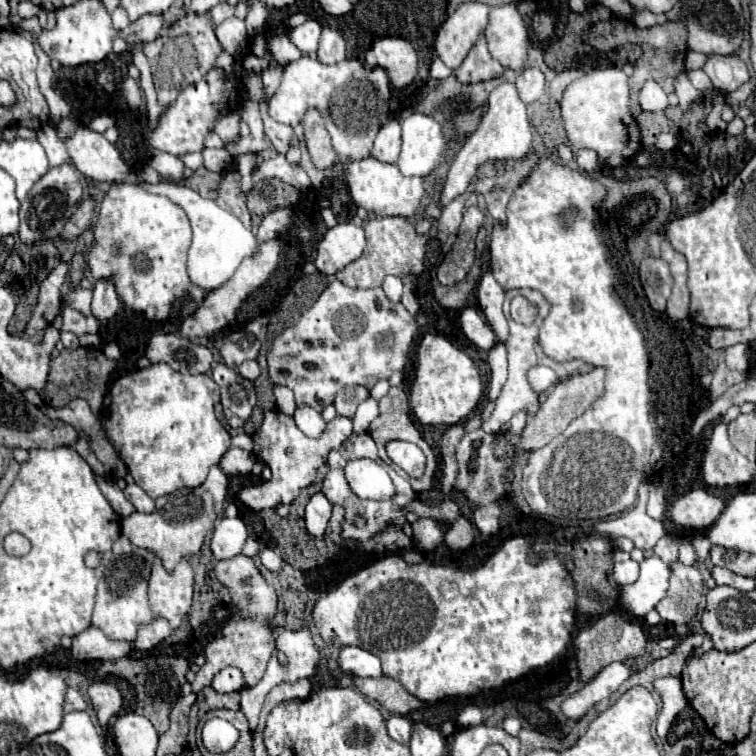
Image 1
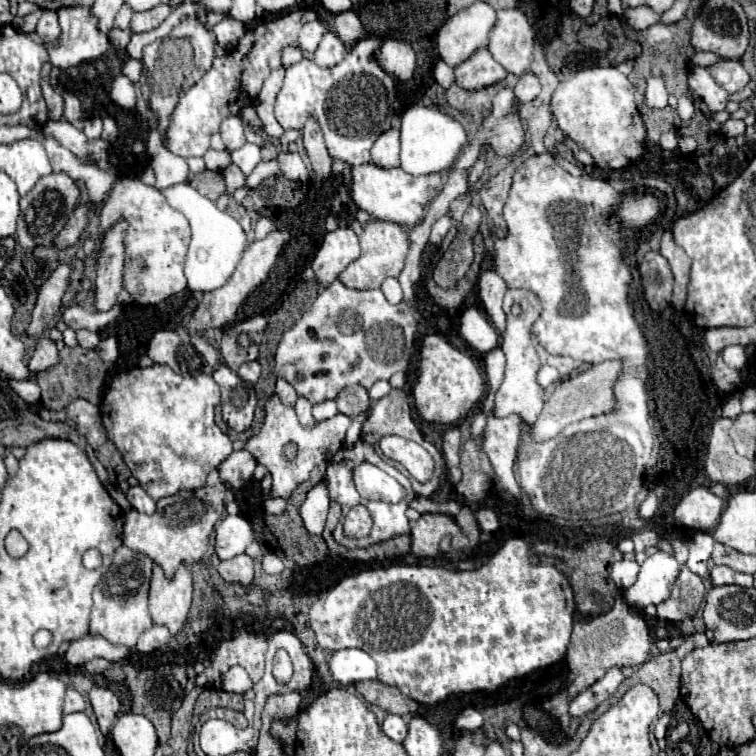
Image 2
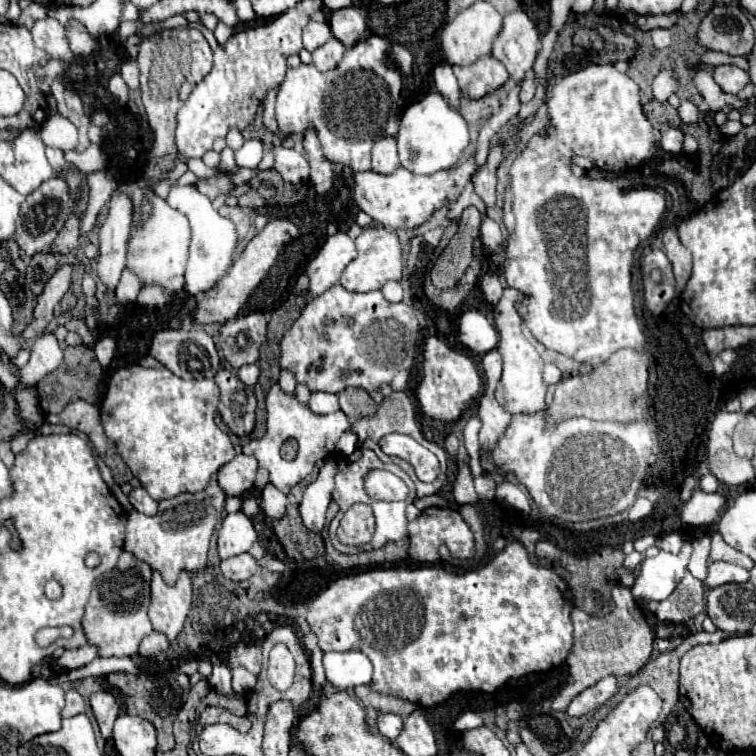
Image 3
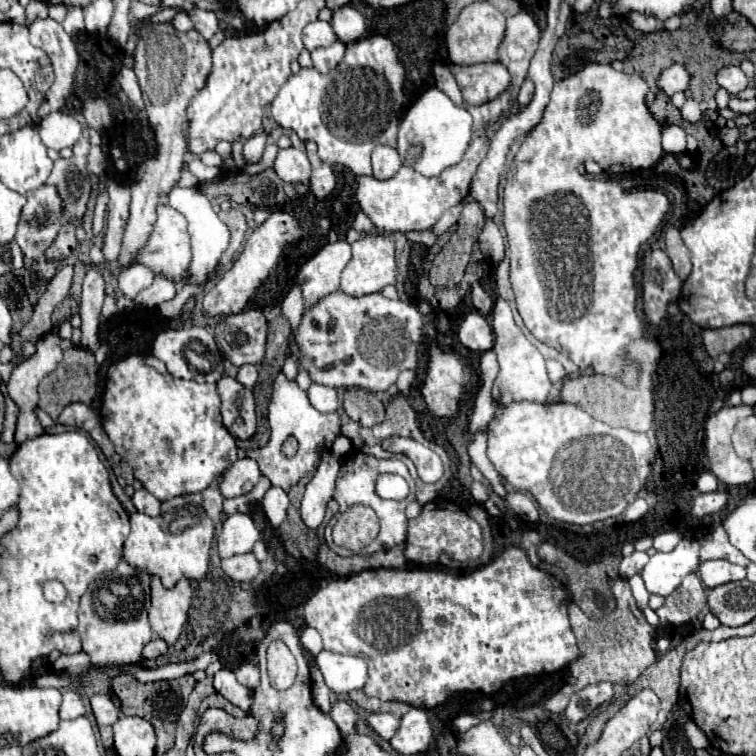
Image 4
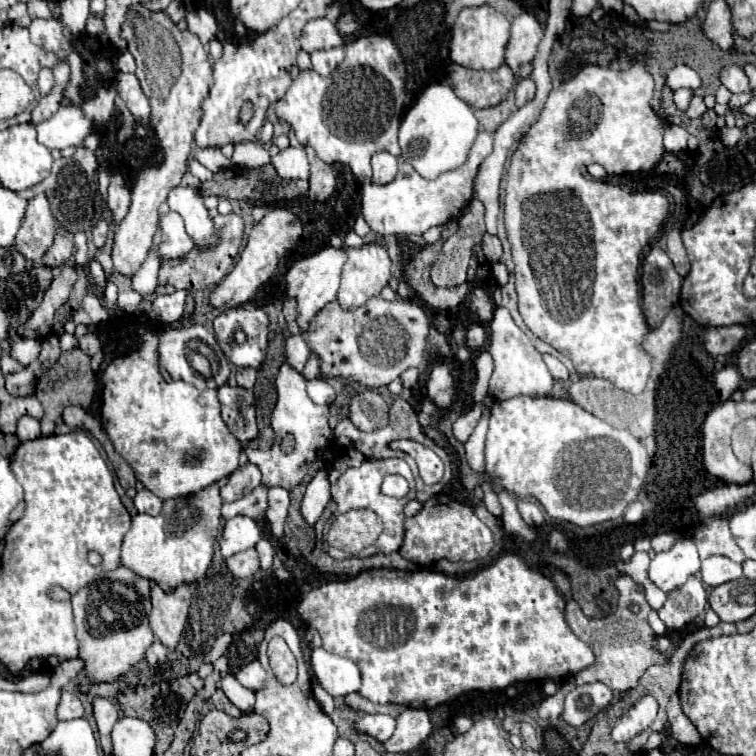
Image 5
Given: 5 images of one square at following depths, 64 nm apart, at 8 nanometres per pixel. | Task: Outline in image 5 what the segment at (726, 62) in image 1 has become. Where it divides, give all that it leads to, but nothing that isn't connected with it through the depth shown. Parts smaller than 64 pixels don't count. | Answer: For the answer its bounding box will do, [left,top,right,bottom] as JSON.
[720,66,750,92]

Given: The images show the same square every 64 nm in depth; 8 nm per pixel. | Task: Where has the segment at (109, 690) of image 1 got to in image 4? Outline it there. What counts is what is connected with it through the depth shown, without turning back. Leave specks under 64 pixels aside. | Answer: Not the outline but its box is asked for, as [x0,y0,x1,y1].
[90,694,120,748]

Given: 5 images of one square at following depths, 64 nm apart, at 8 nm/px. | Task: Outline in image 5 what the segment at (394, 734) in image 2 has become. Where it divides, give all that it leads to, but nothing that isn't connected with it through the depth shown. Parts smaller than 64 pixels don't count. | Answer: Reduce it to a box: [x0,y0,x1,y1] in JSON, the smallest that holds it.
[356,714,396,742]

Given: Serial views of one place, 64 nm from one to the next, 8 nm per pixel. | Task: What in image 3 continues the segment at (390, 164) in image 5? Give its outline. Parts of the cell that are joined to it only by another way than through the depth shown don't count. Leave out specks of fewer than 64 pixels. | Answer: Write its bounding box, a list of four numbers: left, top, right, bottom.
[372,136,400,172]

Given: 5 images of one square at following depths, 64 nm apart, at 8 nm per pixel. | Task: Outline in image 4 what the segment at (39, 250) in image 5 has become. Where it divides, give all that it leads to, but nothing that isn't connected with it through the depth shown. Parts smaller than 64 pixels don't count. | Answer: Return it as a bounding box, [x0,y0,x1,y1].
[14,184,64,260]

